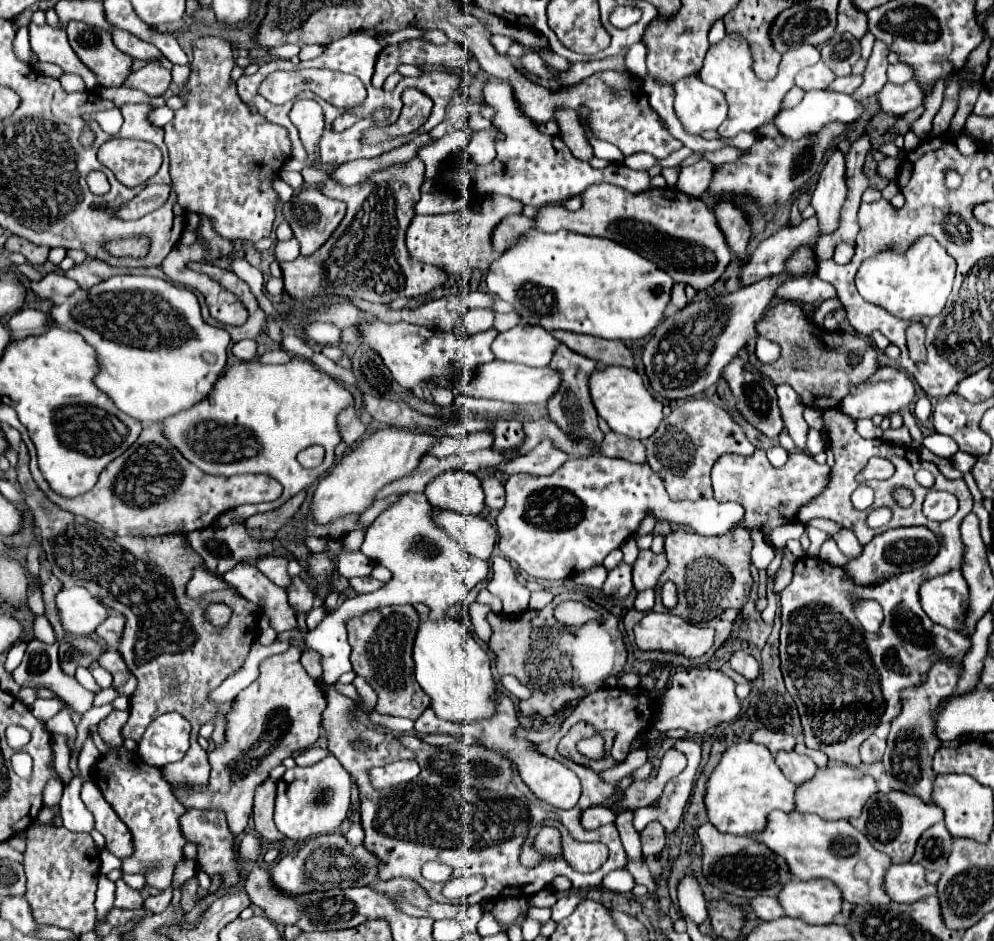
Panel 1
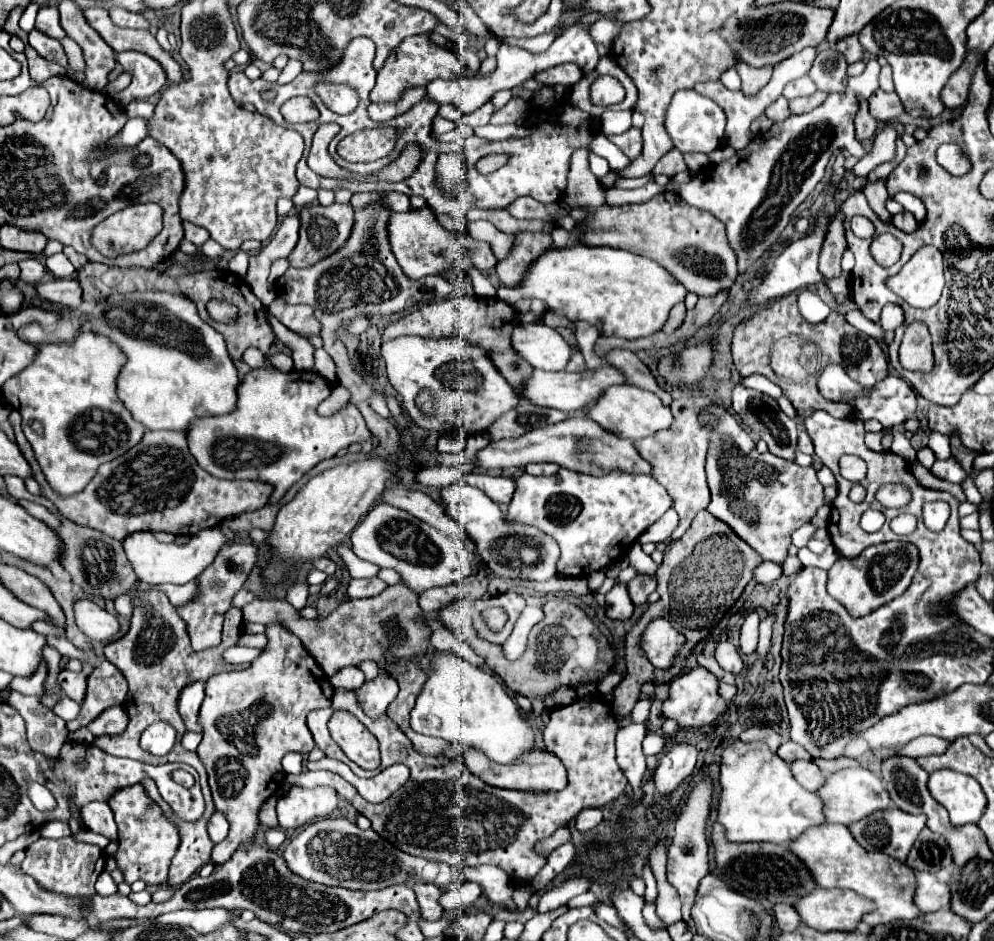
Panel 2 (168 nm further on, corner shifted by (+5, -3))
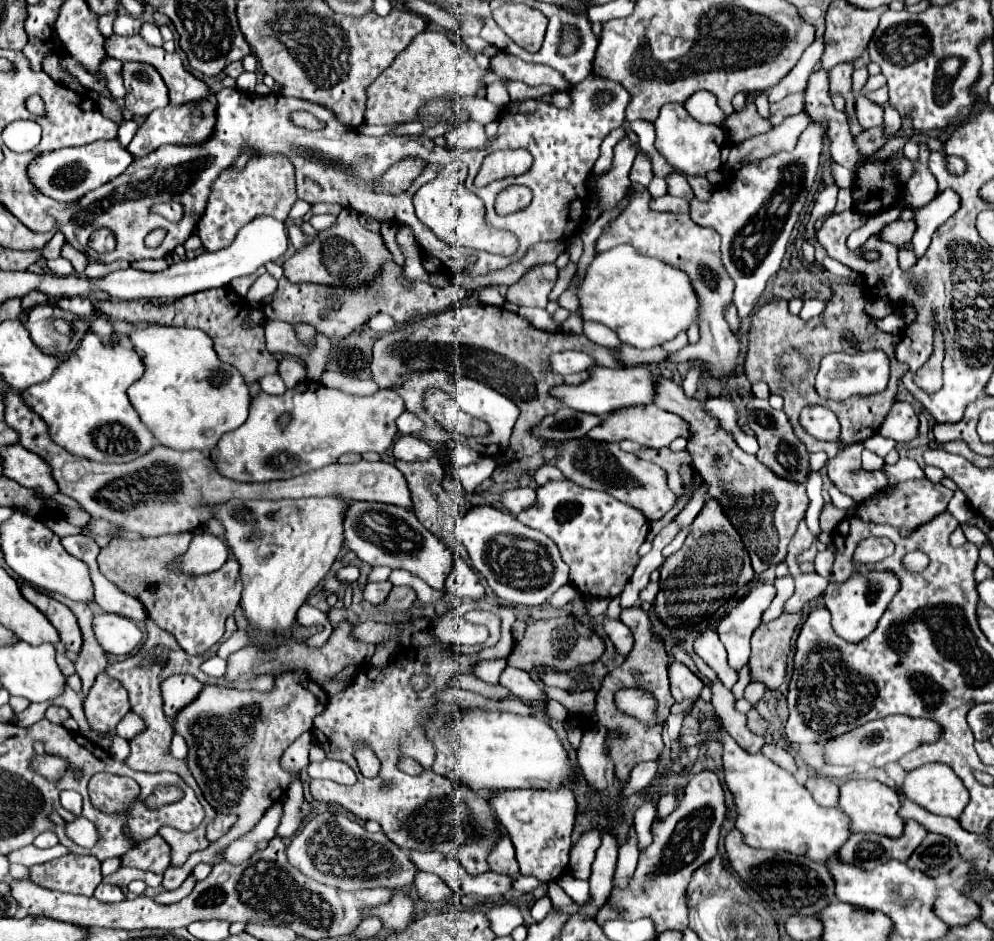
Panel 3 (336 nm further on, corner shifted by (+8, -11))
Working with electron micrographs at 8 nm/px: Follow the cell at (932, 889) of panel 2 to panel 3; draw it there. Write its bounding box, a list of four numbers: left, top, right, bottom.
[934,887,978,925]

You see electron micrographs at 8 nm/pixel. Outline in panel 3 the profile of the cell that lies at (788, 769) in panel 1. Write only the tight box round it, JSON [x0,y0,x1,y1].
[804,775,838,807]

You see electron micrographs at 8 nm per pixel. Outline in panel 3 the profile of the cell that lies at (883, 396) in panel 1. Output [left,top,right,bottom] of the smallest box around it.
[878,399,918,443]

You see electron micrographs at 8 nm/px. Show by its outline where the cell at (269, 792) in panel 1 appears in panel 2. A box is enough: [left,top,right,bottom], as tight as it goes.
[261,797,277,827]

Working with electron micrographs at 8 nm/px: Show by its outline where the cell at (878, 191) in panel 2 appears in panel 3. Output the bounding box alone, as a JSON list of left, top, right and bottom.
[880,221,916,247]

